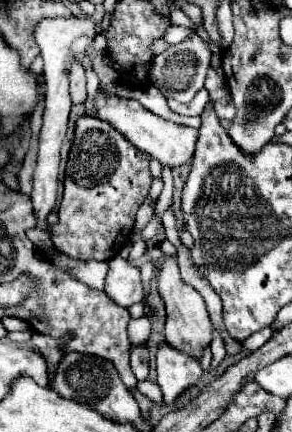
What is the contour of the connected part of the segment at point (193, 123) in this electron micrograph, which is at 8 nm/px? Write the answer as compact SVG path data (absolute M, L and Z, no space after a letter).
M110 84L99 86L99 90L106 95L117 95L125 98L133 98L138 100L146 109L152 113L162 117L163 119L173 121L176 124L200 128L202 121L200 116L189 117L178 115L170 110L167 104L167 99L156 89L156 87L135 88L131 89L121 84Z

